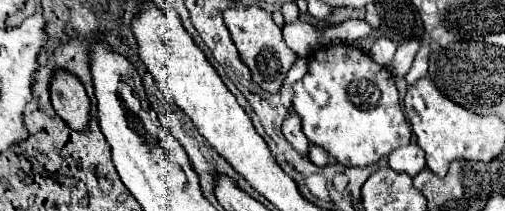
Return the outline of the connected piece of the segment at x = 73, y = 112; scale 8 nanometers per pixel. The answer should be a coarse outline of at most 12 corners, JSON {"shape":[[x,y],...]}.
{"shape":[[57,69],[53,109],[71,129],[85,129],[91,103],[75,75]]}

